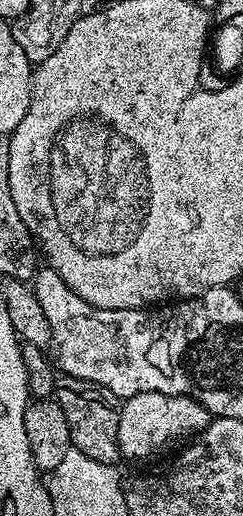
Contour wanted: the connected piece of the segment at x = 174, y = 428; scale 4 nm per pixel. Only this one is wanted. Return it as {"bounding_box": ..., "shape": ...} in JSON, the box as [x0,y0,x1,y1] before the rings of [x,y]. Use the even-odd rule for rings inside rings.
{"bounding_box":[119,392,211,458],"shape":[[[145,392],[122,403],[119,411],[119,453],[126,458],[151,458],[174,442],[186,443],[211,423],[211,413],[197,400],[184,394]]]}

